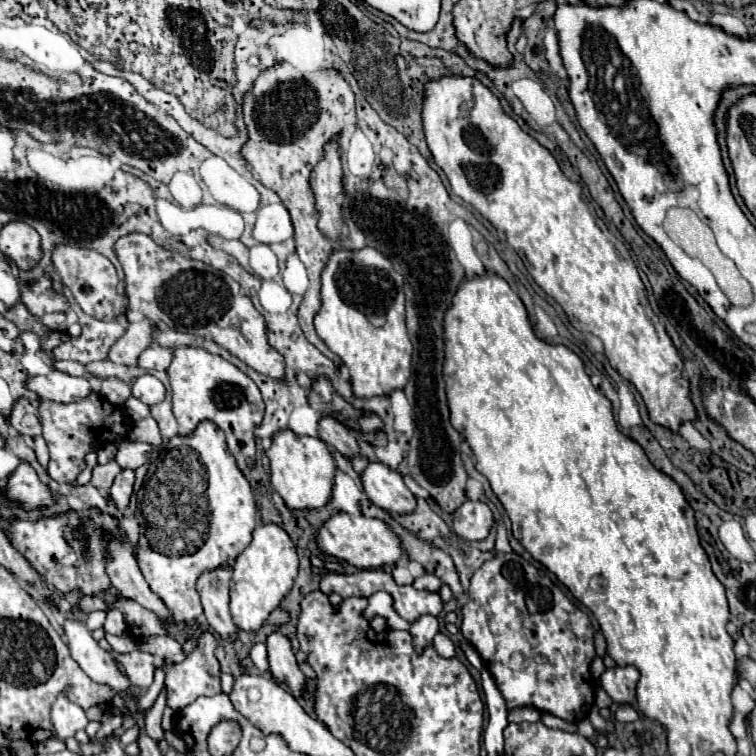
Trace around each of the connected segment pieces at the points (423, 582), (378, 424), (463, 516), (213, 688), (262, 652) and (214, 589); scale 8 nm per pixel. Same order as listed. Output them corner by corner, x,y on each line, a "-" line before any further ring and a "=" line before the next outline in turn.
423,574
421,578
417,578
417,580
413,582
415,588
419,588
419,590
429,590
429,592
439,592
441,584
443,584
443,582
441,582
437,576
433,576
433,574
=
369,414
369,416
359,420
359,432
363,432
363,434
369,434
369,432
373,432
377,428
383,428
383,422
375,414
=
463,502
459,510
453,512
453,530
457,536
469,542
487,538
491,526
495,524
493,512
483,502
=
203,632
199,636
197,648
175,666
169,666
165,676
165,690
167,690
167,704
177,712
187,704
195,702
199,696
215,696
221,694
221,666
215,658
215,636
211,632
=
255,644
253,648
251,648
251,660
253,660
253,664
255,664
255,668
257,670
261,670
261,672
267,672
269,670
269,662
267,662
267,650
265,650
265,644
=
217,568
215,572
205,572
199,578
199,592
205,618
213,634
223,640
235,640
239,632
229,614
229,580
231,568

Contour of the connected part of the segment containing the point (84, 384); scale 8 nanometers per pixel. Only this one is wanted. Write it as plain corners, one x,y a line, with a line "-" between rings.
53,370
47,376
33,376
25,382
27,390
33,390
41,400
53,402
75,402
91,392
91,382
87,378
69,376
65,372

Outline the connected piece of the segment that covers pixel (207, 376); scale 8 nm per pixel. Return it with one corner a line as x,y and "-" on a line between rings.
175,348
167,374
173,388
173,414
179,424
179,434
191,436
199,422
211,420
225,432
229,452
245,466
255,468
255,430
265,414
257,384
237,366
217,354
205,352
203,348

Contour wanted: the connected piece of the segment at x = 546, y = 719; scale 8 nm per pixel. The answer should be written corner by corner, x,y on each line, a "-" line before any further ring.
542,712
540,721
550,728
559,728
571,733
575,733
577,731
576,724
565,722
549,713

